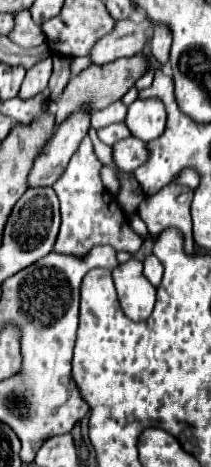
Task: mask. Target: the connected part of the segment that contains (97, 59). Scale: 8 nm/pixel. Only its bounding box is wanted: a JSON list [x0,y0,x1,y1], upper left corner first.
[90,19,152,65]

